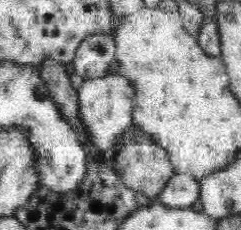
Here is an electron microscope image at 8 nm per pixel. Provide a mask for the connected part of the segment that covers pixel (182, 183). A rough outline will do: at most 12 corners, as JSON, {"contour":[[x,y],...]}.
{"contour":[[175,173],[158,197],[171,208],[199,200],[199,180]]}

